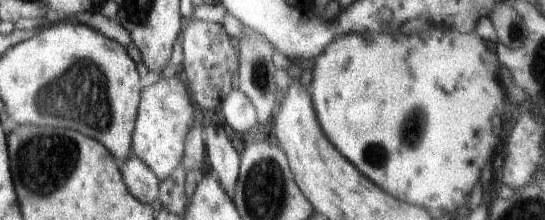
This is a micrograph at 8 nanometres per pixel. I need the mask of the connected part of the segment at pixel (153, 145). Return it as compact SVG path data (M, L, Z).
M182 76L149 78L141 91L132 137L132 156L143 160L159 180L164 180L182 163L186 137L194 125L195 113Z

